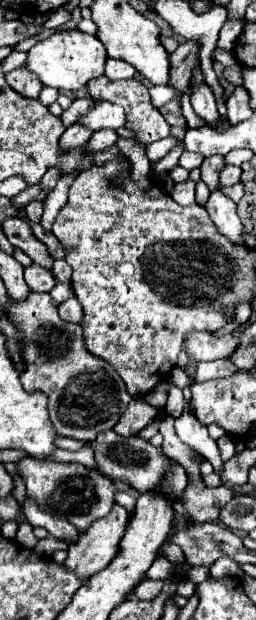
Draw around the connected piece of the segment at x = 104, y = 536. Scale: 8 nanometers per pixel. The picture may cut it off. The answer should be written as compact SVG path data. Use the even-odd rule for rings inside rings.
M114 505L106 517L100 517L80 533L78 541L68 547L66 567L74 571L78 577L92 577L102 571L120 551L120 539L124 537L130 523L130 513Z

